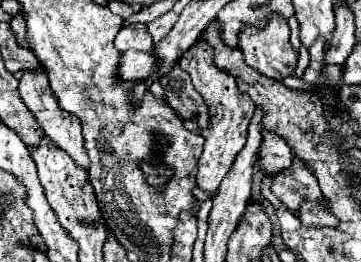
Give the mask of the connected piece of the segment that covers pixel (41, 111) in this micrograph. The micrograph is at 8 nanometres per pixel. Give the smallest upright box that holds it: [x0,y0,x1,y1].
[19,68,89,170]

